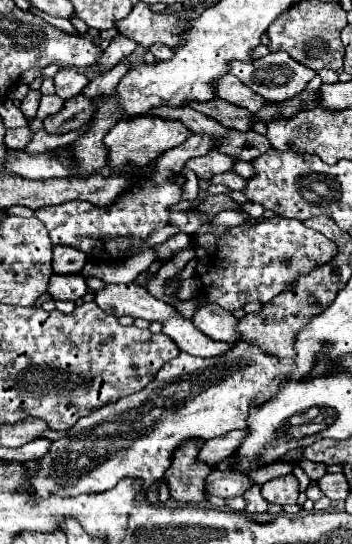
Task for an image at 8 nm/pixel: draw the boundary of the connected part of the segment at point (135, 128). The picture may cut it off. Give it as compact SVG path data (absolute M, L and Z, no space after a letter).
M135 117L129 121L119 121L107 135L105 135L105 145L113 149L109 153L109 167L121 169L125 165L137 165L145 167L151 163L163 149L171 149L175 145L181 145L189 135L193 135L181 121L177 119L163 119L163 117Z

